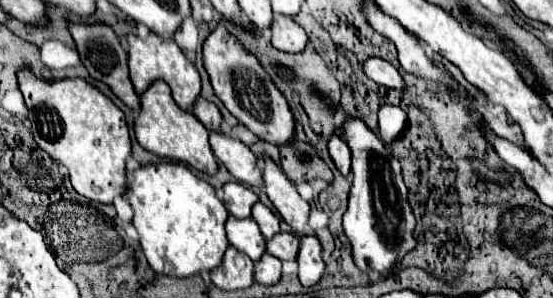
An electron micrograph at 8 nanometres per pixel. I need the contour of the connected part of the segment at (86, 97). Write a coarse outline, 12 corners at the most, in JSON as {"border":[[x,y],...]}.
{"border":[[17,71],[37,145],[79,195],[127,187],[123,111],[79,77]]}

